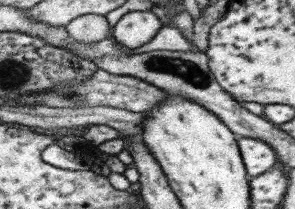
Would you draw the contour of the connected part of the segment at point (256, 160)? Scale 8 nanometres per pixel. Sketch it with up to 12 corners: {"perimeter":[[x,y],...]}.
{"perimeter":[[240,137],[238,149],[249,179],[275,163],[264,141]]}

